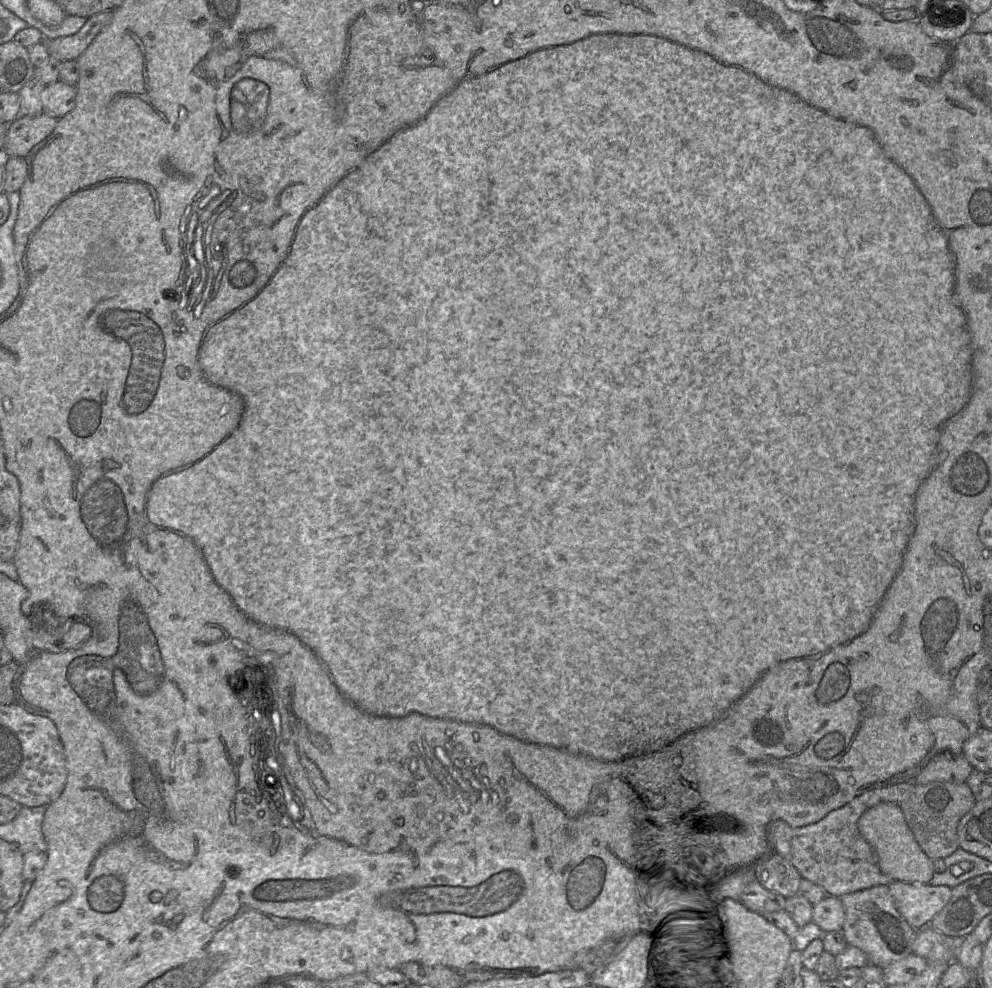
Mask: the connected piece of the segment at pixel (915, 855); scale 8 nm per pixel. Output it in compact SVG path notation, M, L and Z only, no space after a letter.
M883 802L869 808L859 818L858 829L875 852L881 871L891 881L929 883L935 873L932 859L915 840L898 804Z

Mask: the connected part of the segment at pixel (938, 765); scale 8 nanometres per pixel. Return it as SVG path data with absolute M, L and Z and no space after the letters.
M942 752L932 757L915 777L915 784L965 782L973 767L962 754Z

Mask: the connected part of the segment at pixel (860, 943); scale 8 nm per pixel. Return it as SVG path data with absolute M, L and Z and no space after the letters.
M887 885L873 886L845 894L839 898L844 906L842 933L848 945L861 949L869 964L881 970L912 953L917 930L912 928L897 910Z

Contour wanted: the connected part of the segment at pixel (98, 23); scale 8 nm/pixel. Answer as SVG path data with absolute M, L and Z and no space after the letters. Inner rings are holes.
M113 10L99 12L87 18L85 24L74 34L46 41L50 56L61 62L76 60L93 39L112 20Z

